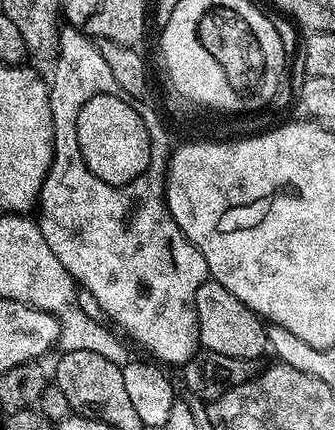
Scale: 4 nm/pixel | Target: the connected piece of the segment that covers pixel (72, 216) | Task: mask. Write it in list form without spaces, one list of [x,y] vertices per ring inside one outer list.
[[[65,28],[59,34],[59,57],[53,63],[55,75],[50,75],[49,89],[51,91],[51,111],[53,112],[53,128],[55,129],[55,155],[51,161],[51,167],[45,177],[43,177],[43,187],[39,193],[37,203],[37,221],[41,232],[45,236],[45,244],[49,244],[49,248],[53,248],[53,256],[57,256],[57,260],[61,260],[61,264],[70,272],[72,278],[86,293],[93,296],[93,300],[97,300],[99,305],[99,313],[106,321],[110,323],[116,331],[124,330],[137,345],[143,350],[148,350],[152,359],[158,360],[160,363],[168,364],[172,362],[175,368],[182,367],[184,362],[188,362],[195,351],[200,349],[199,345],[199,325],[197,324],[197,312],[195,311],[195,297],[197,296],[197,288],[201,283],[208,281],[209,275],[207,265],[205,264],[205,256],[201,256],[201,252],[193,245],[193,243],[185,237],[181,232],[181,228],[173,220],[173,216],[167,207],[167,164],[169,152],[153,152],[153,170],[151,174],[147,174],[145,178],[137,180],[137,182],[125,182],[119,184],[117,188],[111,188],[105,184],[105,180],[101,176],[91,176],[91,172],[85,168],[85,164],[81,164],[79,152],[77,152],[77,142],[75,142],[75,116],[77,110],[81,106],[81,102],[87,102],[87,98],[101,98],[101,96],[113,96],[117,92],[121,92],[121,96],[127,93],[121,88],[121,84],[117,84],[117,80],[113,80],[113,72],[109,72],[109,64],[105,64],[105,56],[101,56],[101,52],[97,52],[94,41],[88,38],[86,34],[79,30]]]

